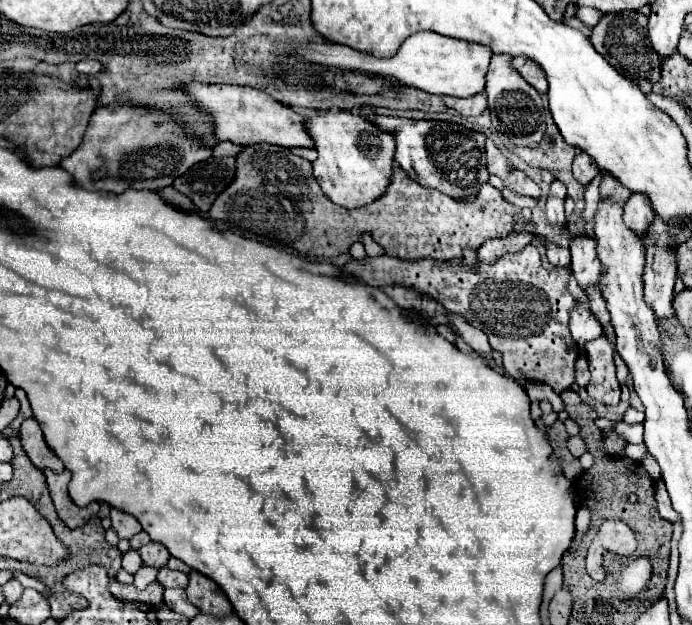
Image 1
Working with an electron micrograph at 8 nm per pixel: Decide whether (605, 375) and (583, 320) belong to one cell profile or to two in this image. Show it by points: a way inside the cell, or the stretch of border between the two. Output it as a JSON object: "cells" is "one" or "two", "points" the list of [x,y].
{"cells":"two","points":[[583,349],[586,345],[586,342],[597,340],[598,338],[601,338],[604,335]]}

